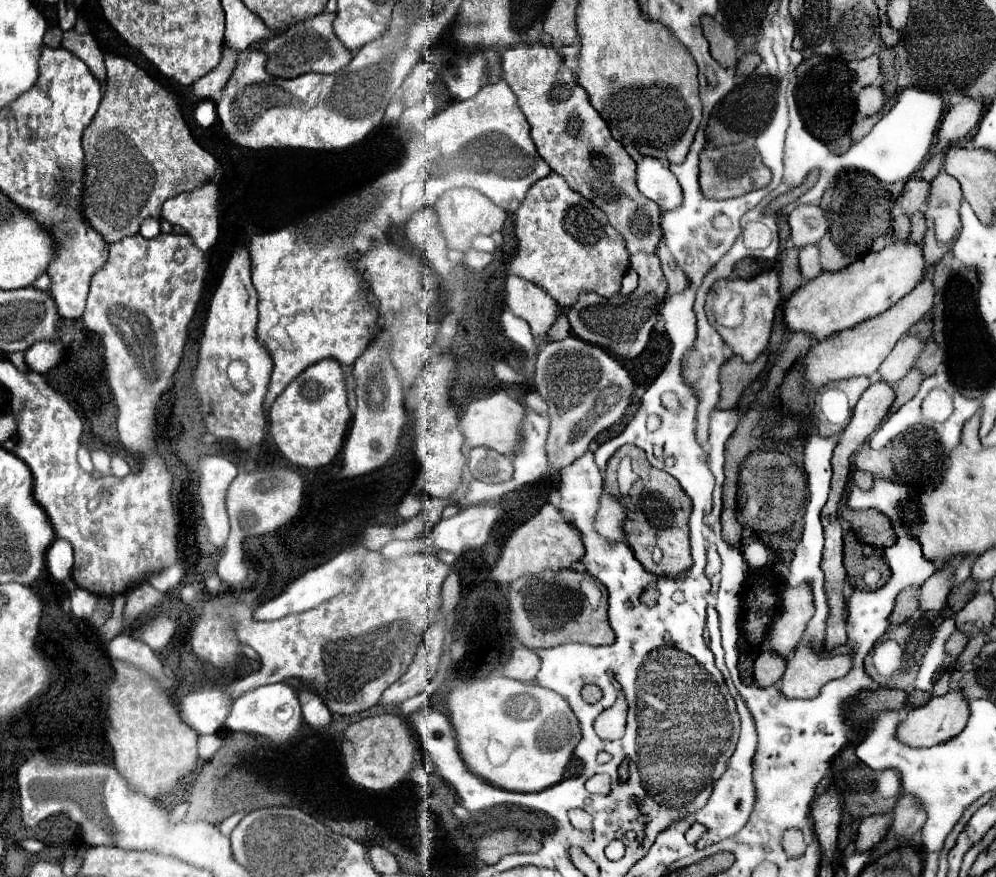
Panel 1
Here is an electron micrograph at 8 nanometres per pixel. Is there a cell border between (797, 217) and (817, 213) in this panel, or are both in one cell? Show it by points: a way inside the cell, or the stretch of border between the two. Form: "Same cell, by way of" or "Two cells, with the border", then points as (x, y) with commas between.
Same cell, by way of (815, 213)

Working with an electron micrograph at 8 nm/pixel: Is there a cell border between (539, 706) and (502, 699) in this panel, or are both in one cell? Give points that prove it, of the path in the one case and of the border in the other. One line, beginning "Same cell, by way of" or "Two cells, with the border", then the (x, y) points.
Same cell, by way of (518, 703)

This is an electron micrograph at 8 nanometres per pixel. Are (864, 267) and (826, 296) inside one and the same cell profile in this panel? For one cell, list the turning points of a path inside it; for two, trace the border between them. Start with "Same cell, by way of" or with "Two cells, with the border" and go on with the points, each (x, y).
Same cell, by way of (849, 289)

